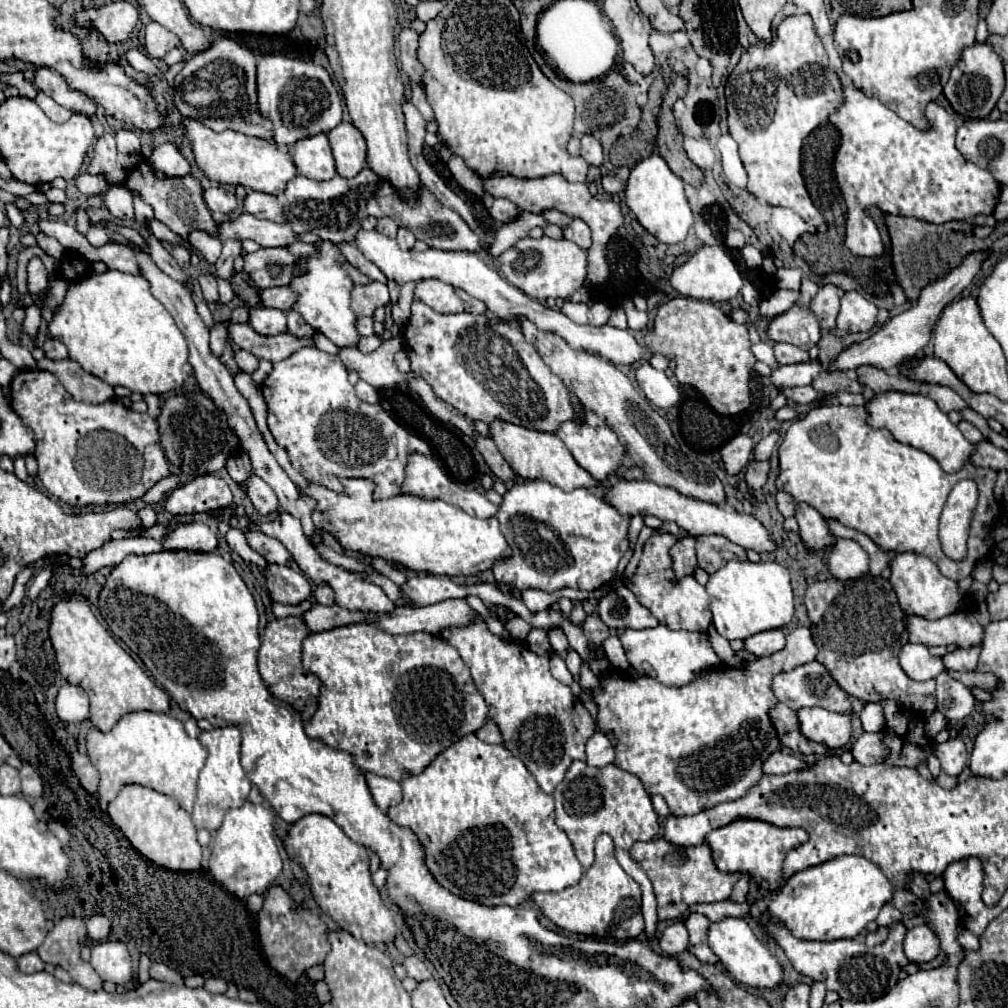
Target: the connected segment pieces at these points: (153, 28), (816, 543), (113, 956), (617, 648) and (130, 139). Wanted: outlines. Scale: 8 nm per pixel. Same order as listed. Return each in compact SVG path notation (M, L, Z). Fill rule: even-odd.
M148 23L146 25L146 53L152 57L152 59L164 59L164 55L178 47L178 37L174 33L170 33L166 27L162 27L160 23Z
M796 505L796 513L794 513L800 529L802 529L802 543L808 549L820 549L824 545L834 545L836 537L830 535L828 525L824 521L824 517L810 505Z
M102 941L92 947L90 965L94 971L112 983L128 983L132 979L132 955L122 941Z
M610 635L600 647L602 647L604 655L612 661L614 667L618 667L618 669L624 669L626 667L626 659L624 659L624 653L622 653L622 645L620 645L620 641L618 641L616 635Z
M119 130L116 131L116 143L122 153L141 154L140 131Z

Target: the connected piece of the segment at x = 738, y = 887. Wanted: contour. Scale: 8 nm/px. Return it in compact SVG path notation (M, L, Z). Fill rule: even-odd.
M742 875L740 881L734 885L734 893L730 895L730 901L732 901L732 903L742 903L742 901L746 901L748 885L750 885L750 877L748 877L748 875Z

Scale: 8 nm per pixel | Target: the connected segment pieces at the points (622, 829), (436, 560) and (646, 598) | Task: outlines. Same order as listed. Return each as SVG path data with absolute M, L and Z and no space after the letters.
M574 761L566 771L564 781L554 791L556 799L556 825L568 835L574 845L576 857L582 867L590 867L590 851L594 851L594 839L600 833L608 833L614 841L614 853L620 867L638 879L642 869L630 857L630 847L636 841L650 841L658 835L658 815L652 809L650 795L642 781L632 773L622 771L614 763L606 767L590 767L584 761Z
M342 479L342 493L336 493L324 485L308 483L300 487L306 497L314 497L318 501L318 513L314 513L314 521L322 521L322 529L328 535L336 537L340 547L346 553L358 553L362 557L380 557L388 563L398 563L414 573L430 573L430 575L478 575L490 569L498 559L510 557L510 545L506 543L498 519L478 519L458 509L456 505L444 503L440 499L426 499L410 493L400 493L388 499L374 499L374 481L366 479Z
M654 533L646 545L642 559L638 563L636 573L628 579L628 589L638 597L640 605L646 605L652 615L664 625L670 625L670 629L686 629L704 633L712 623L710 613L710 595L706 593L706 587L700 585L692 575L682 577L682 581L674 581L674 569L670 569L670 549L674 547L676 537L666 533Z

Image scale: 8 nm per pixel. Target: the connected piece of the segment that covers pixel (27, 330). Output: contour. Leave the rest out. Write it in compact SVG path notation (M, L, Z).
M30 305L26 309L26 319L22 323L22 333L28 335L30 339L36 339L40 325L42 325L42 313L40 313L40 309L36 305Z

